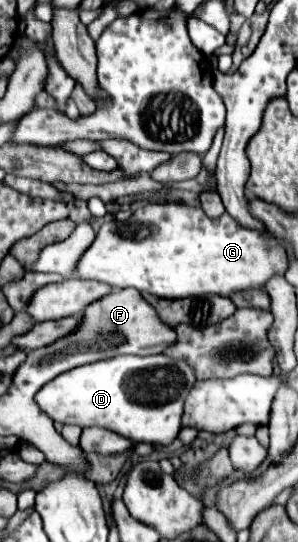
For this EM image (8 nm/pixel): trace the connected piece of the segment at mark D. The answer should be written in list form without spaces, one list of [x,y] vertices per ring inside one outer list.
[[[169,355],[113,357],[61,373],[35,395],[35,401],[59,423],[97,425],[135,443],[169,445],[181,431],[183,403],[195,381],[195,369],[183,359],[171,359]]]

